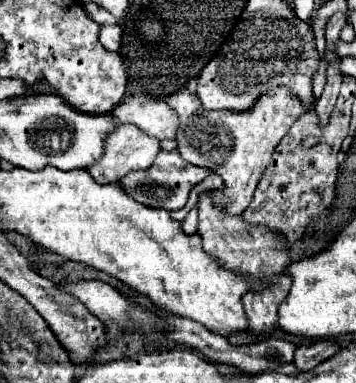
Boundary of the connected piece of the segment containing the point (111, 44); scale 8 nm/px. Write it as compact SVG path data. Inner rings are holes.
M116 24L114 26L102 26L100 34L98 34L98 40L106 50L118 50L120 42L122 42L120 26L116 26Z

